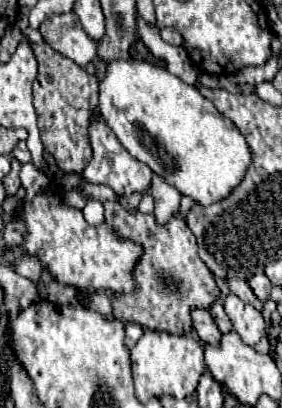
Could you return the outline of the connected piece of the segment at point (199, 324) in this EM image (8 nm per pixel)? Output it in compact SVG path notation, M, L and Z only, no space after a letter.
M194 307L192 309L192 327L204 343L218 343L220 341L220 329L216 327L216 323L212 319L210 309Z

